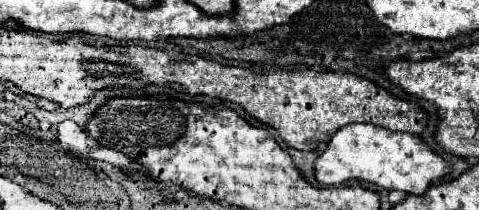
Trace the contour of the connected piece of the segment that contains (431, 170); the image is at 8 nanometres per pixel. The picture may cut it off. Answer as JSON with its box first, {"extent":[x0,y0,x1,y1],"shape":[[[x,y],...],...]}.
{"extent":[314,124,450,194],"shape":[[[348,124],[336,130],[326,150],[314,160],[314,178],[326,186],[338,186],[348,180],[362,180],[386,190],[402,190],[406,194],[424,194],[426,188],[450,172],[448,164],[432,152],[420,136],[408,132],[392,132],[372,124]]]}

